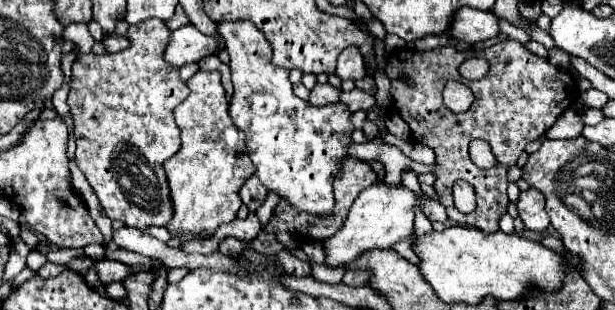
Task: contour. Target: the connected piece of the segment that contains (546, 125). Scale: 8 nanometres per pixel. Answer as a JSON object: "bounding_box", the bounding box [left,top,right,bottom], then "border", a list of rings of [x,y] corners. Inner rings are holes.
{"bounding_box":[385,40,579,232],"border":[[[517,40],[497,42],[483,52],[459,52],[453,44],[425,52],[401,50],[401,58],[393,54],[393,66],[391,62],[385,64],[385,74],[391,80],[391,108],[409,124],[413,142],[433,148],[437,156],[433,164],[433,188],[437,200],[445,206],[449,220],[467,228],[479,228],[483,232],[497,232],[501,216],[507,214],[507,170],[517,162],[527,142],[543,136],[579,94],[573,76],[569,78],[565,70],[559,70],[545,58],[531,54]],[[471,56],[485,56],[489,60],[489,74],[475,82],[469,82],[459,74],[461,62]],[[401,76],[409,78],[411,86],[401,82]],[[449,80],[469,86],[475,96],[475,102],[465,114],[455,114],[443,104],[441,92]],[[475,138],[491,144],[493,156],[497,158],[495,168],[481,170],[471,162],[469,142]],[[457,180],[465,180],[475,188],[477,210],[473,214],[461,214],[453,206],[451,190]]]}

